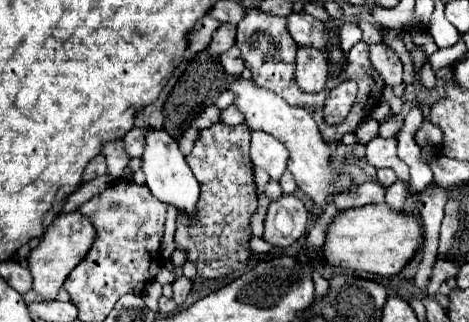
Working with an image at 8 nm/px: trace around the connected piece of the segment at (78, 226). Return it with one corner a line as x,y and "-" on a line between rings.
78,211
68,215
58,215
42,235
38,247
32,249
28,255
28,269
32,271
32,277
34,277
32,291
42,301
50,301
50,299
54,301
70,271
86,257
88,249
92,247
92,241
94,241
94,227
88,217
80,215

